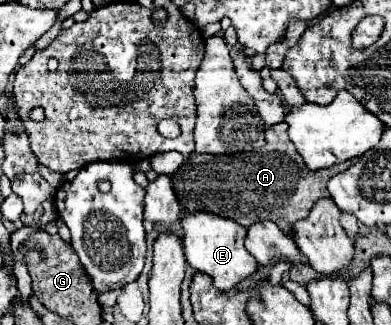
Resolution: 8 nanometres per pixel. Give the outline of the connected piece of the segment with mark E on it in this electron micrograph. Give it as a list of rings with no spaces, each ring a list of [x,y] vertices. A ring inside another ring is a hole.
[[[198,211],[198,213],[186,213],[182,217],[182,229],[184,229],[182,243],[184,243],[186,263],[192,269],[212,277],[212,283],[216,289],[230,291],[242,279],[250,277],[256,271],[258,263],[244,247],[246,229],[242,225],[220,215],[208,215],[206,211]]]

